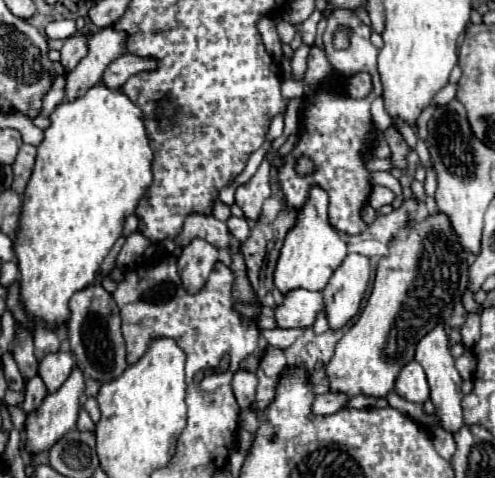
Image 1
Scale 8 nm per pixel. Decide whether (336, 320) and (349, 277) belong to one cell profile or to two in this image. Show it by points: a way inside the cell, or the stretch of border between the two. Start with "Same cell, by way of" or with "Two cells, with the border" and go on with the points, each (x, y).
Same cell, by way of (346, 299)

